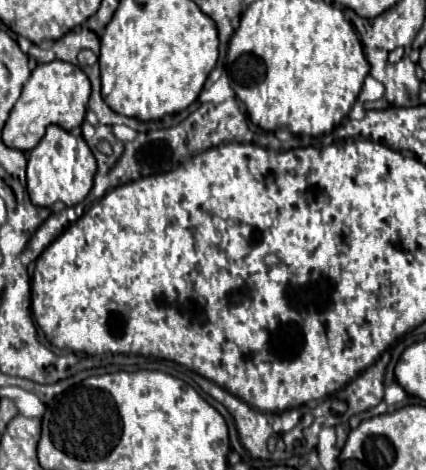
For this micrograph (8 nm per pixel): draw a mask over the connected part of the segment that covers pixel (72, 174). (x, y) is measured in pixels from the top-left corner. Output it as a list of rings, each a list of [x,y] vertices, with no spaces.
[[[50,126],[40,144],[34,150],[30,150],[28,170],[26,170],[26,180],[28,180],[26,190],[34,206],[50,208],[56,202],[62,202],[66,206],[76,206],[92,190],[94,174],[96,174],[96,160],[84,138],[74,136],[72,132],[66,132],[60,126]]]

